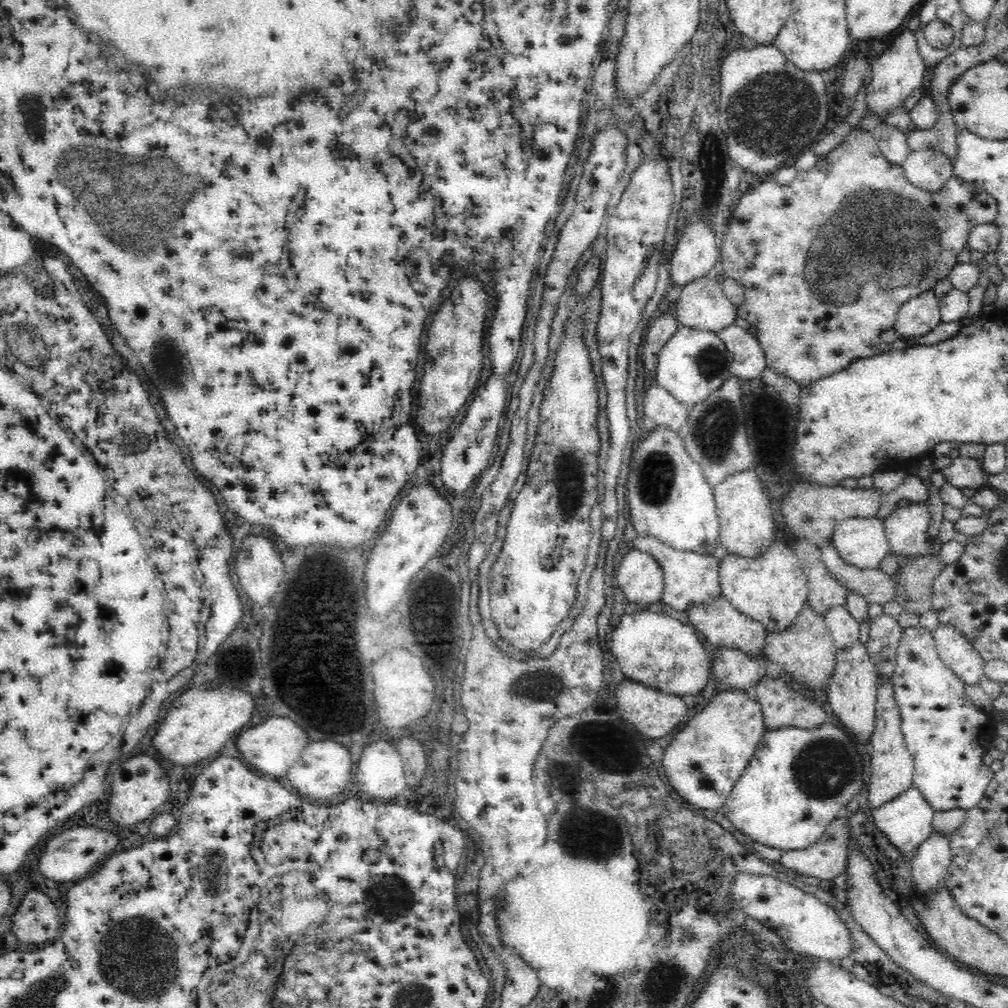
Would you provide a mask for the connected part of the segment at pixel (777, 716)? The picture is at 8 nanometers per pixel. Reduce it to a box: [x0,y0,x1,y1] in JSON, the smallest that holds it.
[753,674,828,730]

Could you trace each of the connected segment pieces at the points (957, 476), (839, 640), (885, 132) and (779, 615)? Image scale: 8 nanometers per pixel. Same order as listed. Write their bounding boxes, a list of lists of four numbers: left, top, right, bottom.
[[931,456,986,489],[824,605,859,648],[871,122,910,165],[718,536,808,632]]

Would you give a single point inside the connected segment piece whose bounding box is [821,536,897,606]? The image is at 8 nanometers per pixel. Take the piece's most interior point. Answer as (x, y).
(874, 585)

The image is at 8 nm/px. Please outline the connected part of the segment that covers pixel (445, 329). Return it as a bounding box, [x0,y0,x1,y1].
[416,276,486,434]

